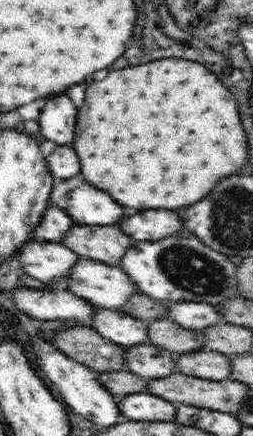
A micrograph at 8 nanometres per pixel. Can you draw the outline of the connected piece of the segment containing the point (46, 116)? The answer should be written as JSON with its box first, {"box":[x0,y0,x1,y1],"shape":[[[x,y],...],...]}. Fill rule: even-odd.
{"box":[40,96,76,144],"shape":[[[56,96],[46,100],[46,106],[40,114],[40,130],[46,140],[56,144],[74,142],[74,122],[76,122],[76,104],[68,96]]]}

